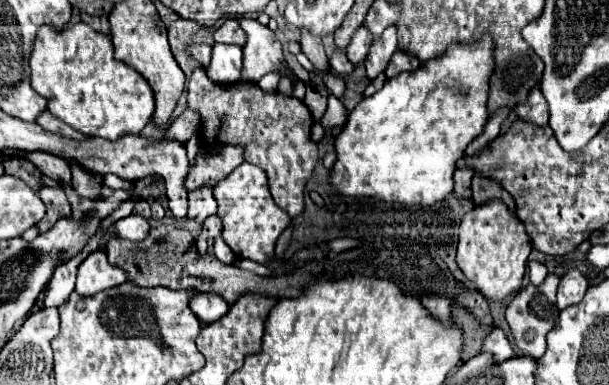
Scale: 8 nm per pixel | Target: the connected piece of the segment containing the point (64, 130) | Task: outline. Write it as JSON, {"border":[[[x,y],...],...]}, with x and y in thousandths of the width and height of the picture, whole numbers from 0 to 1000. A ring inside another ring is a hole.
{"border":[[[79,286],[76,291],[69,291],[62,306],[59,306],[59,322],[66,322],[72,338],[79,338],[79,343],[89,343],[89,348],[99,348],[99,353],[112,353],[112,358],[125,358],[125,364],[131,364],[131,358],[141,358],[141,353],[135,353],[135,348],[128,348],[125,338],[118,338],[112,322],[105,322],[102,312],[95,312],[92,301],[85,301]]]}

